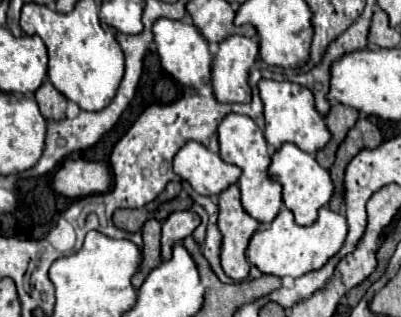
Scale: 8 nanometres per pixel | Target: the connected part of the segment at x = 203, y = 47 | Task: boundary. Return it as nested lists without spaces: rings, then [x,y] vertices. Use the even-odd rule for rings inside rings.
[[[163,17],[155,21],[153,33],[155,33],[155,43],[157,43],[157,53],[161,57],[161,65],[169,75],[173,75],[181,85],[187,85],[193,89],[199,89],[211,83],[213,55],[209,51],[207,39],[199,33],[199,29],[195,29],[195,25]]]

